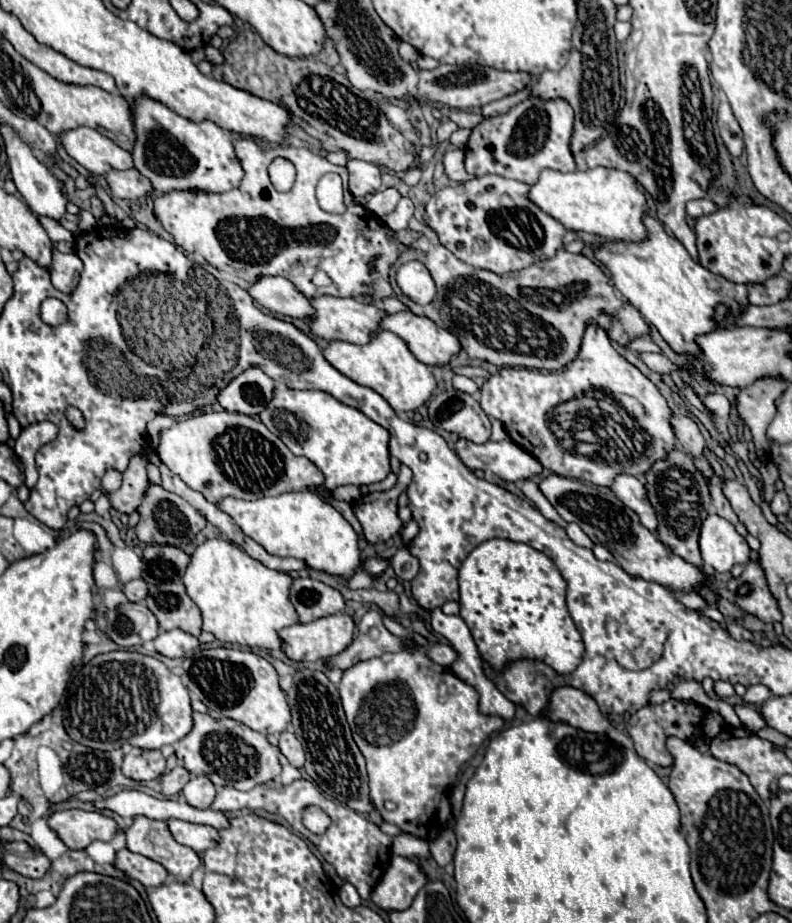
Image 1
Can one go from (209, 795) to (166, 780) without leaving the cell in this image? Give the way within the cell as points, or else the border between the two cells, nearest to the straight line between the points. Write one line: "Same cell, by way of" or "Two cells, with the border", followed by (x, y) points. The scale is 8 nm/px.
Two cells, with the border (179, 797), (181, 791), (183, 790), (183, 787), (187, 785), (187, 783), (191, 780), (192, 776)

